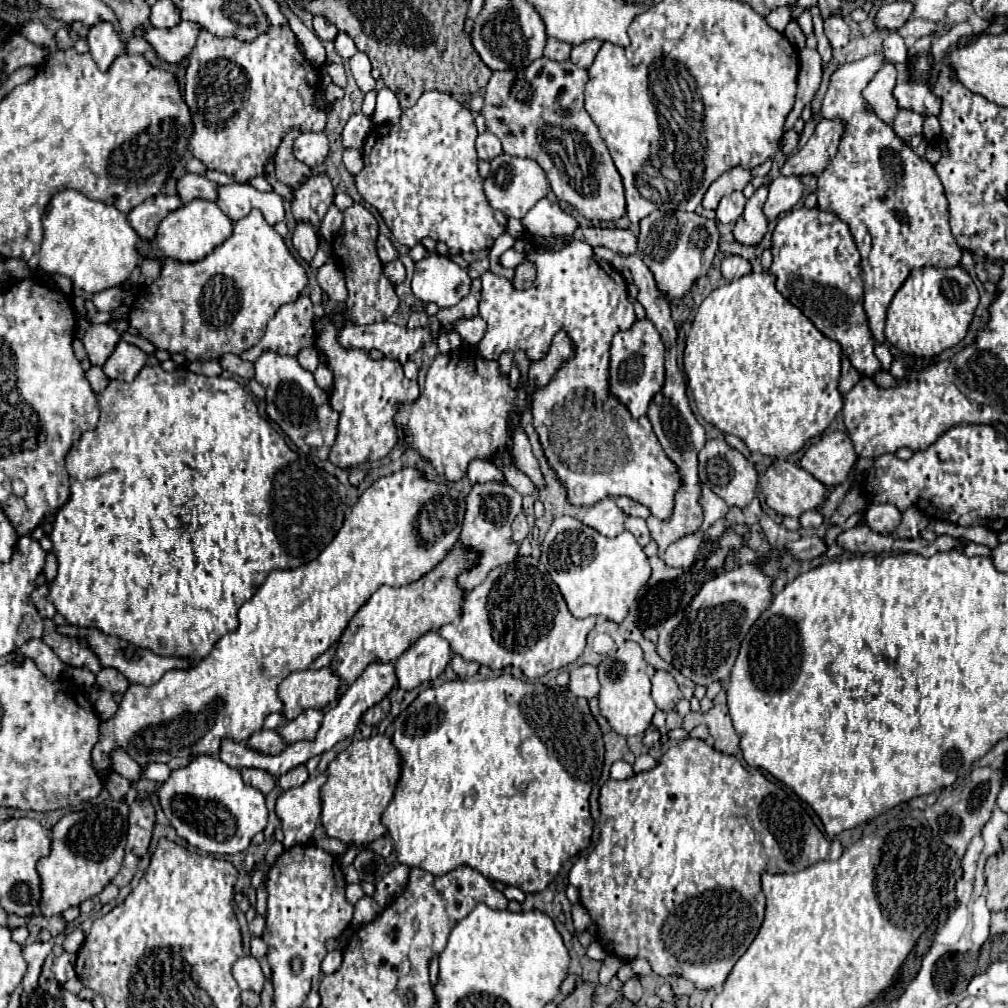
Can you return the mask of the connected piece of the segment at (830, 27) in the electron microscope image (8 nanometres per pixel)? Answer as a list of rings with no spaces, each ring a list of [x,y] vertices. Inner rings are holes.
[[[829,15],[825,19],[825,35],[833,49],[841,49],[849,43],[849,25],[841,15]]]

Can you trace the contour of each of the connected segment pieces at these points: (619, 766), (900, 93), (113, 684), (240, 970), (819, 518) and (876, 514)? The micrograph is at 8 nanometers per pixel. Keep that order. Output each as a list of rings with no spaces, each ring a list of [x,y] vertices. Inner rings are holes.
[[[615,761],[611,765],[611,771],[609,771],[611,779],[627,779],[631,775],[633,775],[633,767],[629,763],[625,763],[625,761]]]
[[[899,81],[893,89],[893,95],[897,99],[897,105],[903,109],[911,109],[915,113],[935,115],[935,117],[941,111],[941,99],[925,83]]]
[[[101,669],[97,673],[97,685],[111,693],[125,693],[129,687],[129,681],[123,673],[119,673],[115,669]]]
[[[251,955],[241,957],[233,965],[233,977],[235,977],[235,981],[241,989],[249,989],[249,991],[255,991],[255,993],[263,991],[265,977],[263,977],[263,971],[259,967],[259,961]]]
[[[807,511],[807,513],[803,513],[801,515],[801,527],[805,527],[805,529],[815,529],[815,527],[821,527],[823,525],[823,515],[819,513],[819,511]]]
[[[873,503],[865,511],[865,519],[871,531],[881,533],[881,535],[891,535],[895,527],[901,523],[901,511],[895,505]]]

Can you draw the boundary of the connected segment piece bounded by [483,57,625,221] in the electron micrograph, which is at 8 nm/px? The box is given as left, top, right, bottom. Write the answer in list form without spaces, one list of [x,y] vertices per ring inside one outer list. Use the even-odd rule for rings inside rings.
[[[539,57],[535,59],[535,63],[531,63],[529,67],[525,67],[525,73],[521,75],[521,81],[519,81],[519,75],[517,73],[509,73],[509,71],[493,71],[491,79],[489,79],[489,85],[485,89],[485,107],[483,107],[483,117],[485,117],[485,123],[487,123],[487,129],[491,133],[495,133],[499,137],[499,141],[503,143],[503,153],[507,155],[515,155],[515,157],[529,157],[529,159],[535,159],[541,169],[547,173],[547,179],[551,183],[551,189],[553,193],[557,195],[557,199],[563,199],[567,201],[569,205],[577,207],[585,219],[591,219],[591,221],[615,221],[619,219],[621,215],[625,215],[625,195],[623,195],[623,183],[621,183],[621,175],[617,173],[615,165],[613,165],[613,159],[609,155],[609,149],[607,145],[603,143],[603,139],[599,137],[599,131],[597,131],[597,125],[591,121],[589,113],[585,111],[583,107],[583,87],[587,83],[587,71],[581,69],[581,67],[575,67],[575,63],[571,61],[553,61],[553,59],[547,59],[547,57]]]

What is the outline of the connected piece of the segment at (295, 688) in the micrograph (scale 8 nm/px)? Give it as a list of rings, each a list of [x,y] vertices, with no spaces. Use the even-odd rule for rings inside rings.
[[[329,667],[317,671],[297,671],[291,673],[279,685],[279,699],[283,701],[285,721],[295,719],[305,709],[325,709],[337,699],[339,677],[331,673]]]

